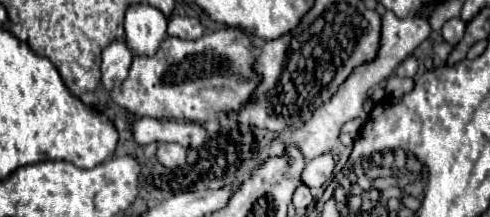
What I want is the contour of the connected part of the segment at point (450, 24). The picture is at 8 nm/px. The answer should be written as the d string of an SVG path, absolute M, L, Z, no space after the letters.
M450 19L450 21L446 21L444 27L442 27L444 41L450 43L450 45L456 45L462 39L462 35L464 35L464 27L466 25L464 25L462 19Z

